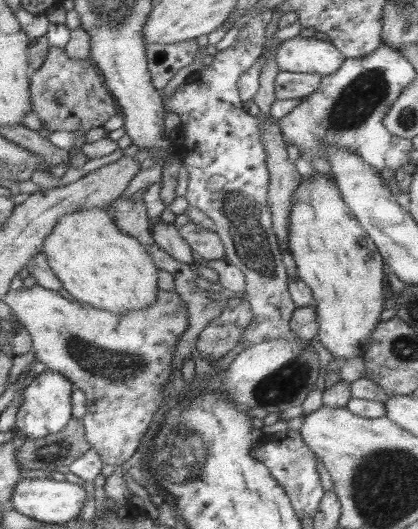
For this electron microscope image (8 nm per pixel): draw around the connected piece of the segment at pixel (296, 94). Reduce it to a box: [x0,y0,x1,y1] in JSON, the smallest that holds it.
[275,71,322,99]

